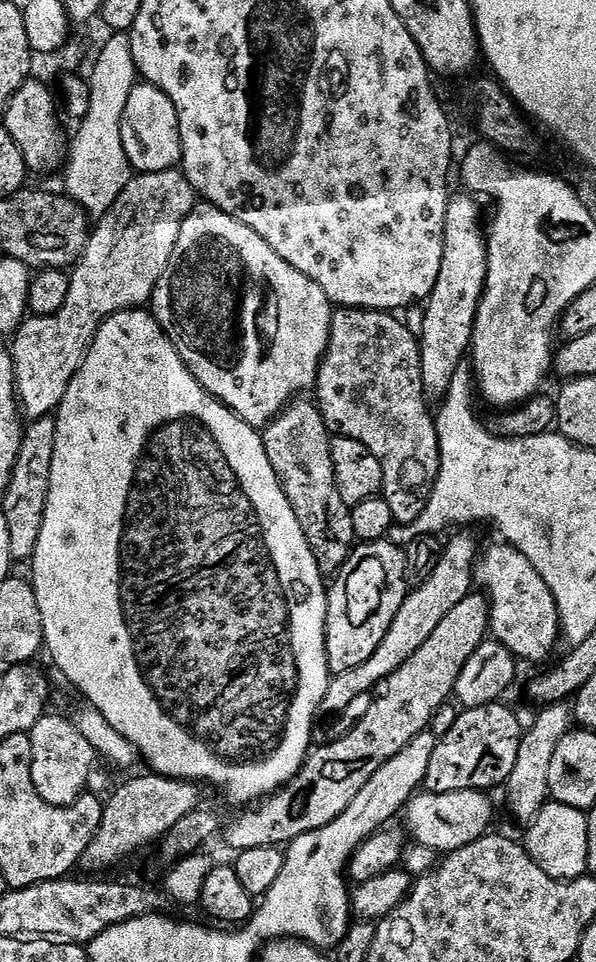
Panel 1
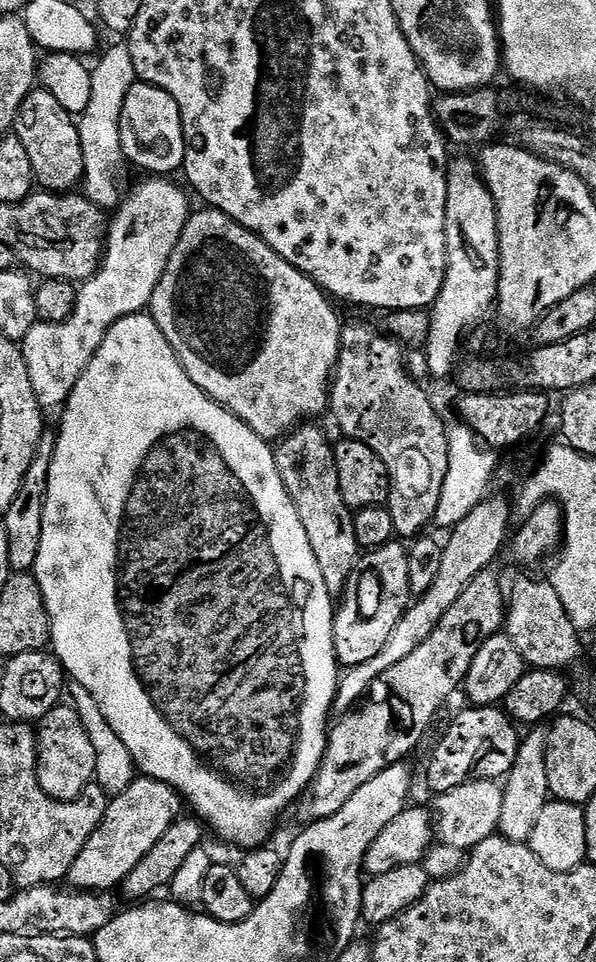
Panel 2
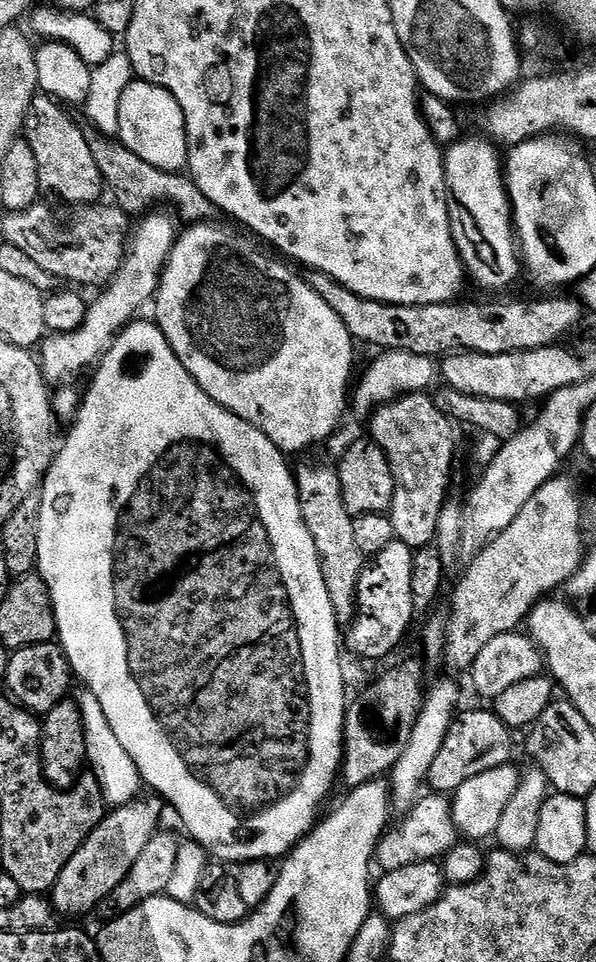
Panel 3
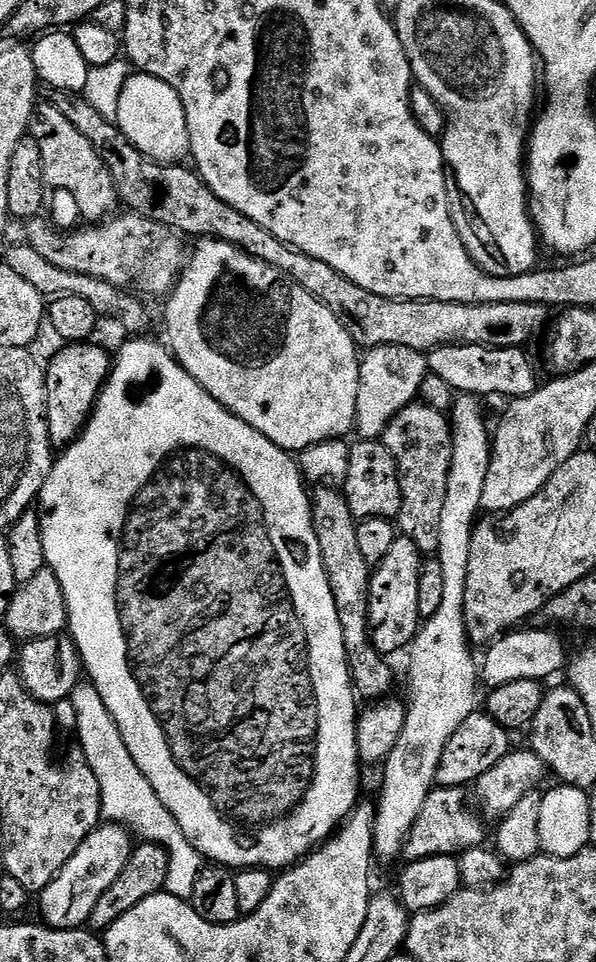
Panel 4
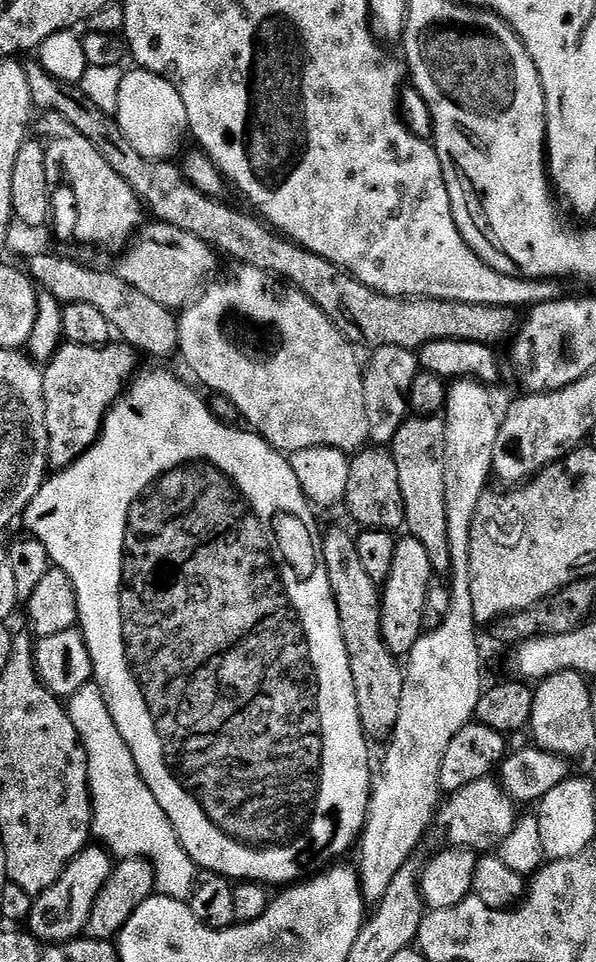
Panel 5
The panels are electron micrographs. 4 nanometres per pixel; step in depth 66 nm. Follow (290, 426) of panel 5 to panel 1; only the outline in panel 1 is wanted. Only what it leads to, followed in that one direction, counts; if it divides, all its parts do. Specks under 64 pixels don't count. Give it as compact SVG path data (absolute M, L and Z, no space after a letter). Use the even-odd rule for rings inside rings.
M197 203L196 207L182 222L182 230L178 230L178 242L174 242L174 254L170 254L170 262L156 283L156 289L150 301L150 311L156 317L162 330L168 335L168 341L176 348L176 352L184 360L184 365L192 372L192 377L220 403L237 416L241 416L251 428L260 430L265 424L277 416L282 409L293 403L304 391L311 389L316 382L320 362L324 359L324 351L328 349L329 328L332 325L333 305L328 296L310 278L306 278L294 266L290 266L271 248L254 230L232 216L227 216L213 204Z

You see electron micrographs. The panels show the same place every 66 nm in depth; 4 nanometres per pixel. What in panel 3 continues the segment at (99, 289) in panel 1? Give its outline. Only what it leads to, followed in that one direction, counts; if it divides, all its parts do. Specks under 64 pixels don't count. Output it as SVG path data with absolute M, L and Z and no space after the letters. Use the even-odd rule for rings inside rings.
M156 210L145 215L137 223L141 224L131 229L122 266L116 277L101 291L104 293L87 305L85 321L73 332L49 335L39 345L40 371L49 385L63 385L67 381L64 380L67 376L72 376L83 368L91 369L112 347L112 341L120 335L120 331L141 315L140 307L155 297L156 291L160 288L160 275L164 273L178 235L177 221L171 215L163 216L160 212L163 211Z

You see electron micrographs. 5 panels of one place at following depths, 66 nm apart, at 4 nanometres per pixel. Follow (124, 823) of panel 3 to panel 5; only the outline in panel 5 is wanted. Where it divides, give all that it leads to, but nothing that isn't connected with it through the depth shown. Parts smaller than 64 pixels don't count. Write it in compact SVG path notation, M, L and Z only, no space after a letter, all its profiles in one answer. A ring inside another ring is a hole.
M103 847L100 848L85 848L80 855L73 858L70 866L66 866L62 878L58 878L58 882L54 882L50 890L33 899L32 913L26 921L26 928L43 944L66 944L83 933L90 918L90 910L94 910L94 898L98 898L102 886L106 886L114 867L113 857Z

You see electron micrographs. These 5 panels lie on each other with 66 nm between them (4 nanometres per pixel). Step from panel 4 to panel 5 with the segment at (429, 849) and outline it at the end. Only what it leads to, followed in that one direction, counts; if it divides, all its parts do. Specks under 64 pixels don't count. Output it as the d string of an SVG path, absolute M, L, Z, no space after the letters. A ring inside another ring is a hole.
M485 778L462 786L462 790L451 793L439 805L438 828L444 831L447 843L454 848L467 848L477 854L492 854L500 843L514 830L518 819L517 805L503 784L496 778Z

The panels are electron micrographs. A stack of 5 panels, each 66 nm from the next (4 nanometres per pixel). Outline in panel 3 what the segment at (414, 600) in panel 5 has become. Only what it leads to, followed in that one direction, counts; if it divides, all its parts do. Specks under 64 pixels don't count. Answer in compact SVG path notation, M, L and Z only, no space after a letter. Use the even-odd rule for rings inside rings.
M395 539L365 567L356 591L356 619L346 632L347 651L349 648L364 660L384 660L403 642L412 624L412 616L417 615L414 606L413 551L413 548Z

